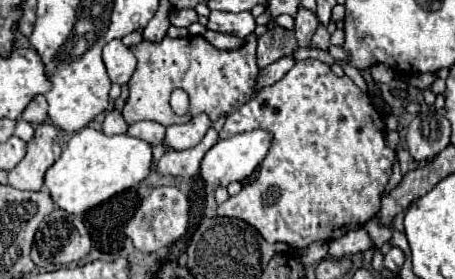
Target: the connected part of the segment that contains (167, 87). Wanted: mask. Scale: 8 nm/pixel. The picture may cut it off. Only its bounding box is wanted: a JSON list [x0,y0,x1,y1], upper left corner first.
[122,33,260,127]

